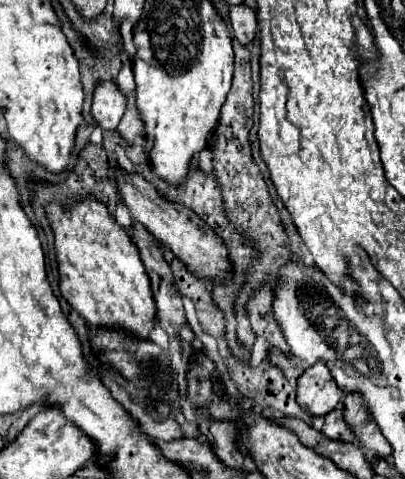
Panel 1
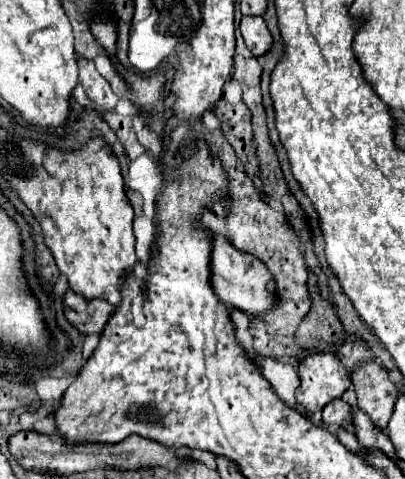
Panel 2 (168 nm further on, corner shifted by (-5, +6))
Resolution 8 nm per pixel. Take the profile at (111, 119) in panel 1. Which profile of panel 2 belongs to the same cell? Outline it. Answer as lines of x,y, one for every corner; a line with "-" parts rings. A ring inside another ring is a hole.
78,58
78,84
74,86
72,96
80,106
100,112
112,110
118,102
118,96
112,92
108,80
98,74
94,62
88,58

